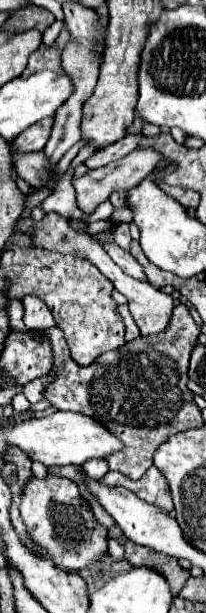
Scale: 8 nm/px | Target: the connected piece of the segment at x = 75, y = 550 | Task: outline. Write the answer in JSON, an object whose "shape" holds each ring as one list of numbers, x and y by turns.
{"shape":[[48,472,48,476,42,480,32,476,24,486,20,514,30,538,40,548,40,554,52,558,60,568,68,572,98,564,100,556,108,552,106,528,94,520,90,504,80,496,78,486,68,478,56,476,52,472]]}

